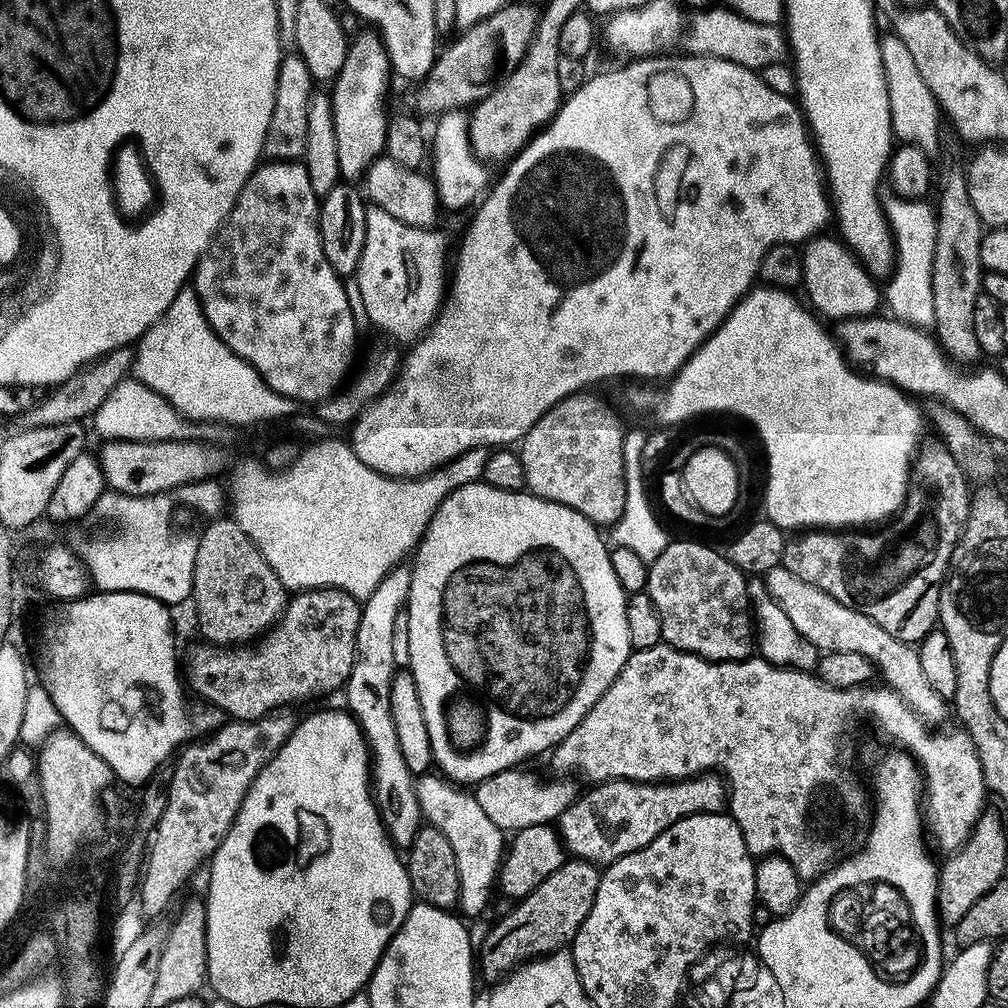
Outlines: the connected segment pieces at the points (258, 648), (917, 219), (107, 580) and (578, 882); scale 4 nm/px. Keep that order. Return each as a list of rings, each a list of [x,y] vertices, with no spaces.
[[[310,588],[300,590],[289,599],[284,606],[284,613],[280,619],[259,637],[251,646],[217,646],[207,642],[199,642],[188,652],[188,657],[182,660],[182,672],[186,678],[187,687],[193,688],[202,699],[206,700],[211,707],[220,709],[225,717],[232,720],[260,720],[263,716],[271,716],[281,710],[287,709],[288,704],[296,704],[299,700],[304,700],[307,696],[316,696],[319,692],[332,692],[335,688],[343,689],[348,683],[352,667],[354,666],[354,654],[356,653],[356,639],[358,638],[358,622],[360,621],[361,601],[355,600],[348,592],[340,588]]]
[[[890,196],[883,201],[884,215],[888,220],[888,226],[893,236],[893,270],[886,284],[884,298],[889,304],[889,313],[900,321],[906,321],[916,328],[931,329],[934,322],[934,298],[933,298],[933,252],[936,249],[936,215],[935,209],[927,201],[907,200],[904,197]]]
[[[105,491],[98,498],[95,515],[112,523],[112,529],[101,536],[92,536],[81,548],[78,555],[84,562],[91,583],[101,592],[140,592],[158,599],[167,606],[187,601],[192,594],[192,575],[194,574],[194,554],[198,554],[198,539],[180,532],[176,540],[172,537],[172,528],[168,525],[168,515],[172,512],[172,499],[168,494],[158,496],[124,496],[121,492]]]
[[[568,858],[546,882],[542,882],[531,892],[529,896],[521,896],[515,901],[516,908],[512,908],[500,921],[489,927],[484,945],[478,949],[478,972],[491,982],[513,972],[529,960],[535,960],[541,956],[549,956],[551,952],[559,952],[565,946],[571,945],[573,938],[578,934],[582,922],[586,922],[586,914],[590,914],[590,906],[594,906],[594,894],[598,894],[598,882],[600,881],[601,869],[588,860]]]

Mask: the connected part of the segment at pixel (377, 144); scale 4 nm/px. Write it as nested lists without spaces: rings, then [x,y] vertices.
[[[368,30],[351,37],[346,62],[330,88],[334,138],[338,142],[338,166],[345,181],[356,182],[375,160],[381,159],[388,120],[384,116],[384,91],[388,88],[388,52],[379,32]]]

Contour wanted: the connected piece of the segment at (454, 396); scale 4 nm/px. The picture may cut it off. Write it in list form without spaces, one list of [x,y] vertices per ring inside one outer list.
[[[676,54],[632,58],[621,63],[624,65],[621,68],[614,69],[613,72],[600,72],[597,76],[596,73],[589,75],[584,85],[577,92],[571,93],[561,103],[555,118],[540,129],[517,156],[513,156],[511,160],[507,161],[506,167],[503,169],[505,172],[501,174],[500,181],[497,184],[495,181],[487,189],[486,195],[479,201],[478,207],[475,209],[477,212],[473,214],[468,229],[464,232],[464,241],[461,242],[460,253],[456,256],[456,269],[453,272],[451,269],[450,272],[450,295],[441,303],[436,313],[436,319],[424,331],[423,336],[405,351],[409,352],[402,356],[399,361],[398,375],[392,383],[375,400],[371,400],[350,425],[350,431],[352,431],[350,443],[354,454],[358,454],[358,458],[362,458],[362,462],[366,462],[366,466],[370,466],[370,470],[378,470],[378,474],[392,476],[395,480],[417,480],[419,476],[425,476],[427,472],[434,472],[437,468],[443,468],[451,460],[458,459],[462,453],[468,452],[472,448],[492,450],[497,446],[515,445],[530,430],[530,426],[534,426],[534,422],[538,422],[538,418],[542,418],[542,414],[546,414],[546,410],[550,410],[558,402],[562,402],[562,398],[591,389],[596,386],[592,384],[598,383],[599,380],[612,380],[615,376],[645,376],[648,380],[662,379],[661,381],[663,381],[665,378],[675,376],[682,365],[696,352],[696,349],[720,327],[720,323],[732,313],[733,308],[748,295],[757,279],[760,263],[766,254],[766,250],[770,250],[775,244],[803,245],[804,241],[812,236],[821,235],[827,229],[824,227],[830,224],[830,197],[826,191],[826,177],[822,171],[814,141],[809,133],[806,117],[801,112],[799,103],[792,96],[783,96],[774,90],[770,90],[770,86],[764,80],[763,75],[746,66],[738,66],[734,62],[726,62],[722,58],[714,58],[713,56],[672,55]]]

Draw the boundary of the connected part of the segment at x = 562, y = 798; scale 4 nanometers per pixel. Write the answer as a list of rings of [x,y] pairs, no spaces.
[[[519,767],[508,768],[505,772],[481,780],[474,788],[478,806],[482,806],[490,822],[512,834],[521,832],[526,826],[559,821],[560,815],[570,807],[578,795],[578,789],[572,784],[543,784],[538,777],[520,771],[524,770]]]

